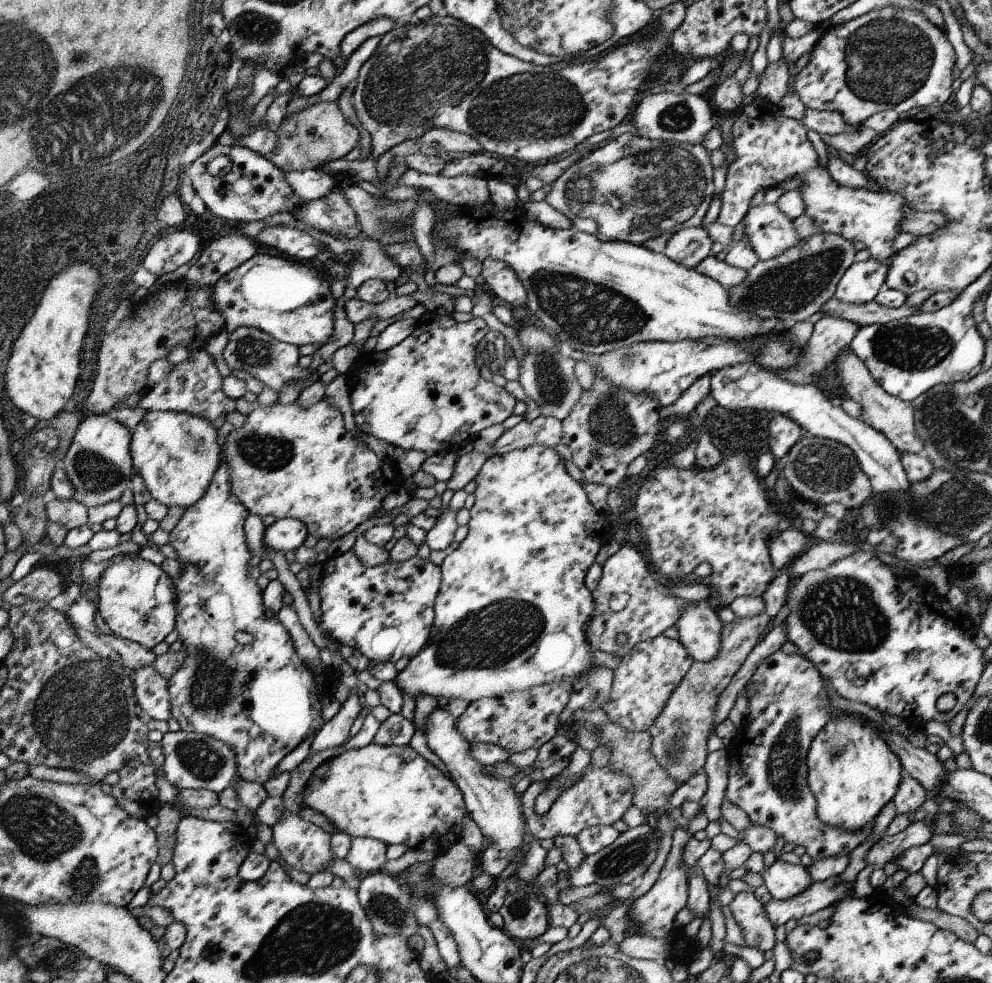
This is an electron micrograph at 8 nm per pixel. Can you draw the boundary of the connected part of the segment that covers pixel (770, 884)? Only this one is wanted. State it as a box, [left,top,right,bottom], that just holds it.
[760,859,813,900]

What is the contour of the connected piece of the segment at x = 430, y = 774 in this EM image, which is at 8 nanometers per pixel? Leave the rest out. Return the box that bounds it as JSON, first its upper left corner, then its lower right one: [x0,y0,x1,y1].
[304,742,466,855]

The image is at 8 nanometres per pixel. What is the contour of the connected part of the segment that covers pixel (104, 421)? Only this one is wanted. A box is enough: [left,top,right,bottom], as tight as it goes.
[61,413,133,509]

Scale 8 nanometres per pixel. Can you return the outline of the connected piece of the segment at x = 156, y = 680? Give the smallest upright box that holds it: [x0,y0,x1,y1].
[134,665,172,722]

